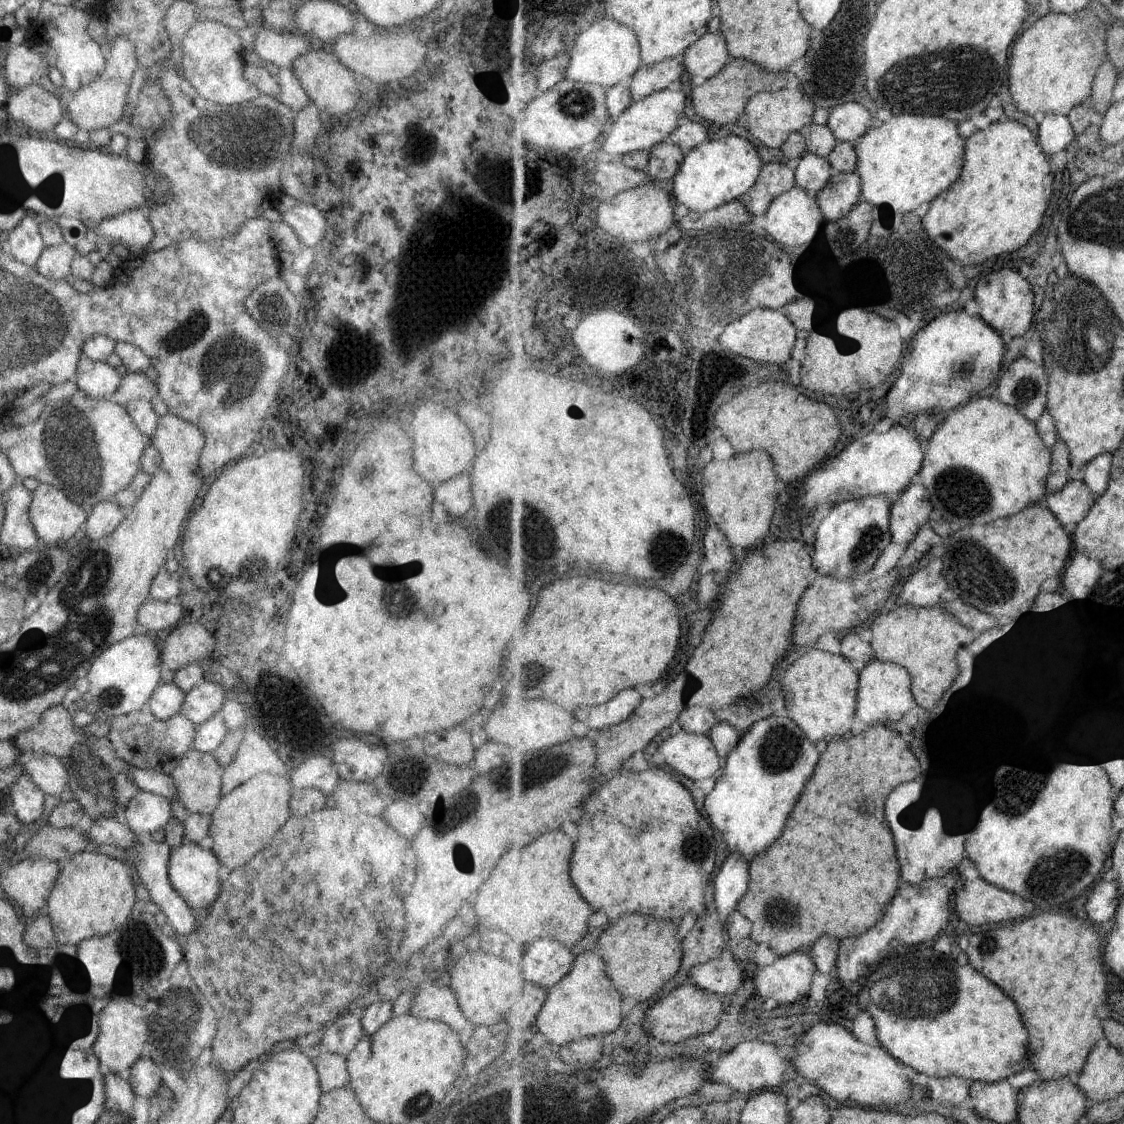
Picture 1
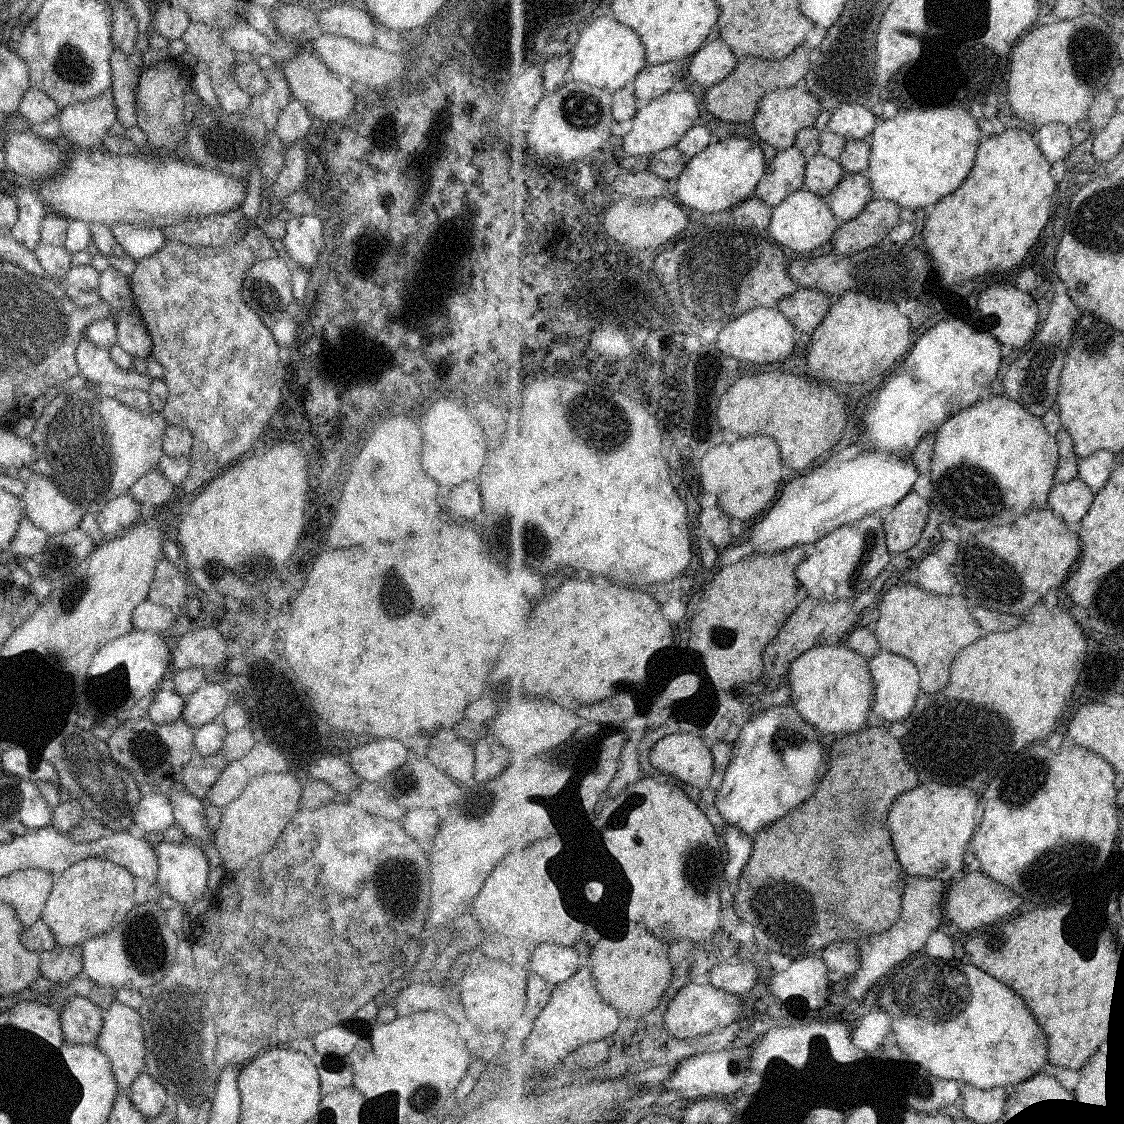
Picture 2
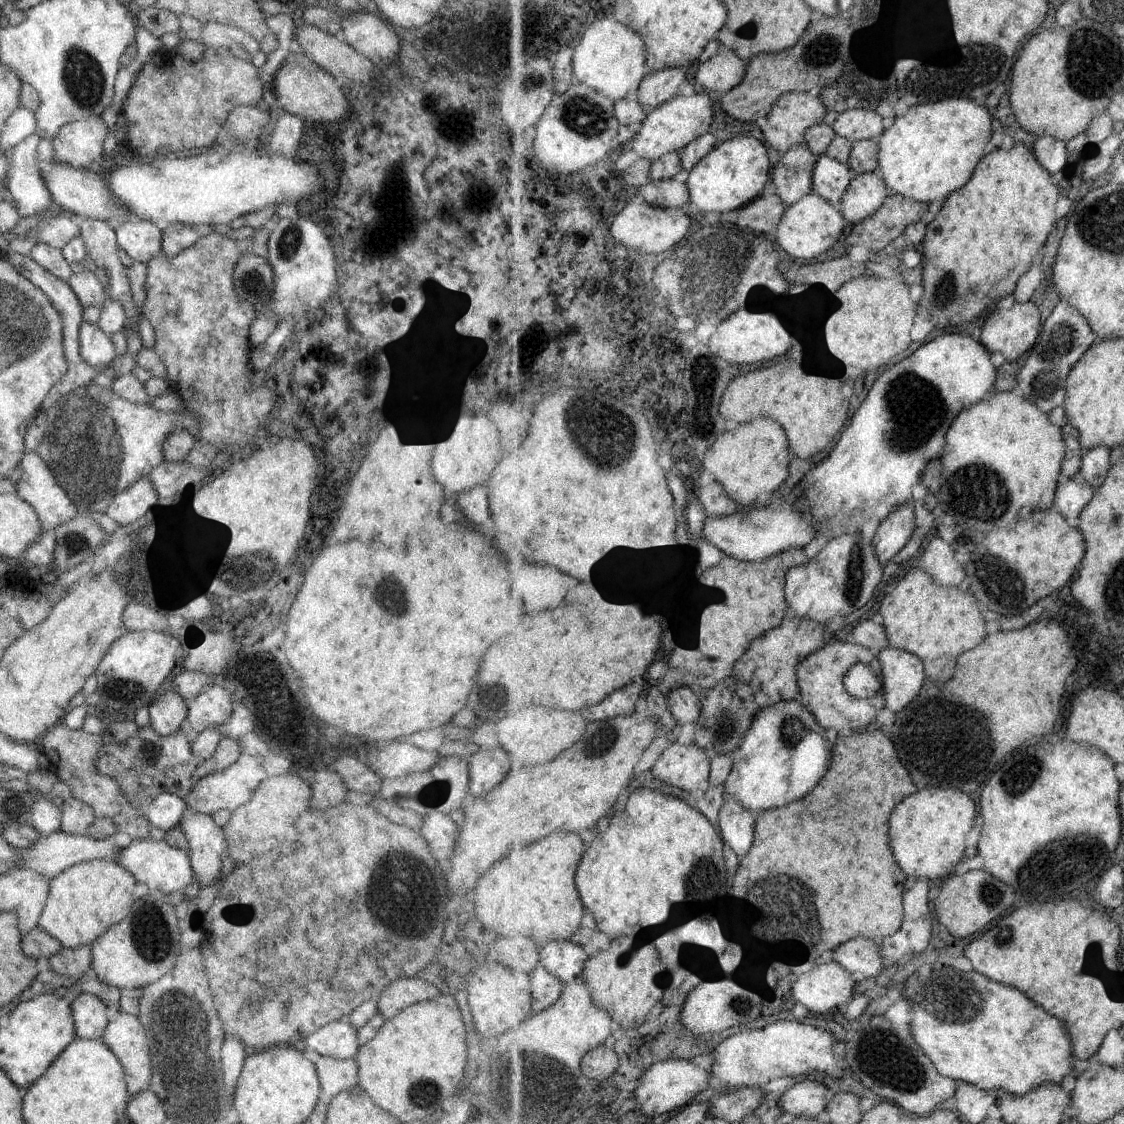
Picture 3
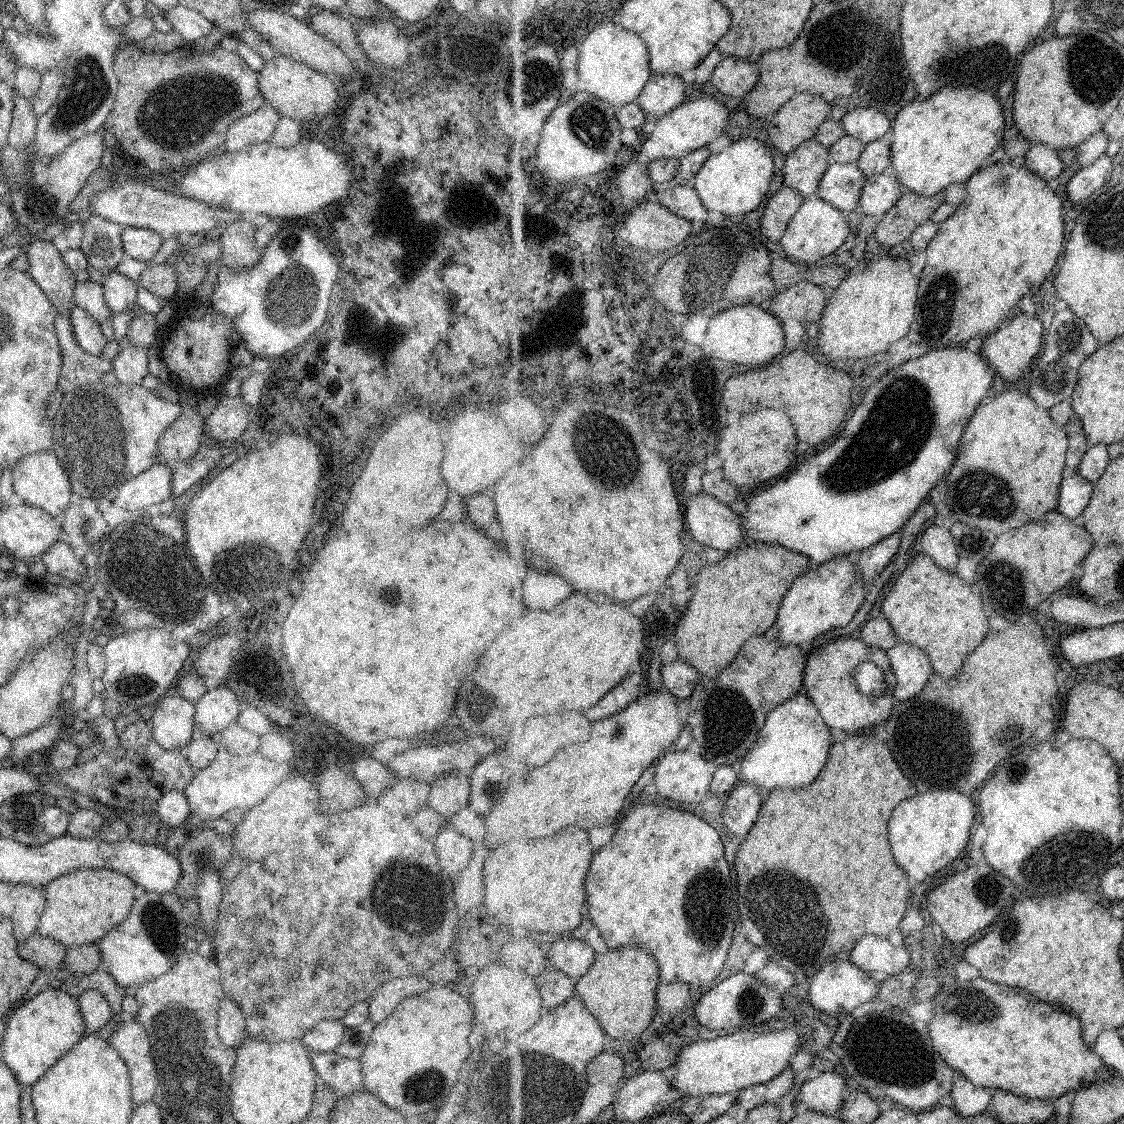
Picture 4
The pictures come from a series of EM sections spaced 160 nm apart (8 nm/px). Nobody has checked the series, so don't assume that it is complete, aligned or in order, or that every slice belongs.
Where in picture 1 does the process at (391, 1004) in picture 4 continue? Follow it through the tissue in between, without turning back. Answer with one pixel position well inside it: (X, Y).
(437, 1004)

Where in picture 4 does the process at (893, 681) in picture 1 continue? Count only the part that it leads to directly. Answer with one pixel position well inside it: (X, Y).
(913, 667)

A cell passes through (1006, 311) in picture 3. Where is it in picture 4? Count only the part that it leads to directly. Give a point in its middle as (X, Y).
(1011, 351)

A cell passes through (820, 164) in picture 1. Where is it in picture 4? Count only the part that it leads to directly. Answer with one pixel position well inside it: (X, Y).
(843, 185)

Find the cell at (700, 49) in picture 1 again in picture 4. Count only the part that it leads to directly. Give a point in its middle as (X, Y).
(738, 78)

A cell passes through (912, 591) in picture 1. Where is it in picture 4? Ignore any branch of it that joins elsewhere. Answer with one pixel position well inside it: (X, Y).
(937, 542)

